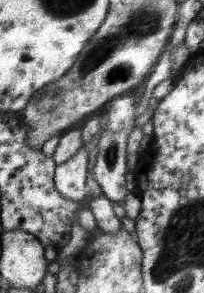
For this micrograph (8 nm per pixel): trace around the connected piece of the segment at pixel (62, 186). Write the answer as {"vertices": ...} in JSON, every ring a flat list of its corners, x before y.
{"vertices":[[83,147,64,164,57,165,53,183,55,189,70,200,82,200,90,190,86,186,88,170,88,151]]}

